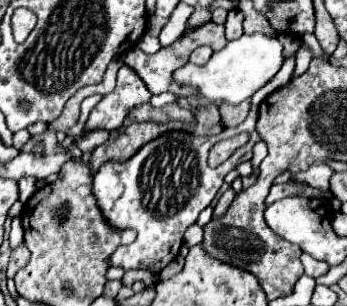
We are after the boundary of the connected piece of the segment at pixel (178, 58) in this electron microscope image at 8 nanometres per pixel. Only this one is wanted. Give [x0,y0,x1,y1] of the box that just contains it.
[121,22,227,94]

